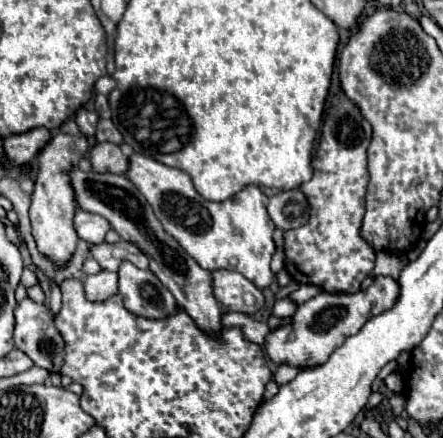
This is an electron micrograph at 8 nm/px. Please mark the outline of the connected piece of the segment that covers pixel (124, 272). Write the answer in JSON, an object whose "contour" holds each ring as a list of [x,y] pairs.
{"contour":[[[123,261],[119,267],[119,295],[123,297],[123,305],[127,311],[131,311],[137,317],[145,319],[165,319],[177,313],[175,297],[161,285],[161,281],[147,269],[139,269],[129,261]]]}

